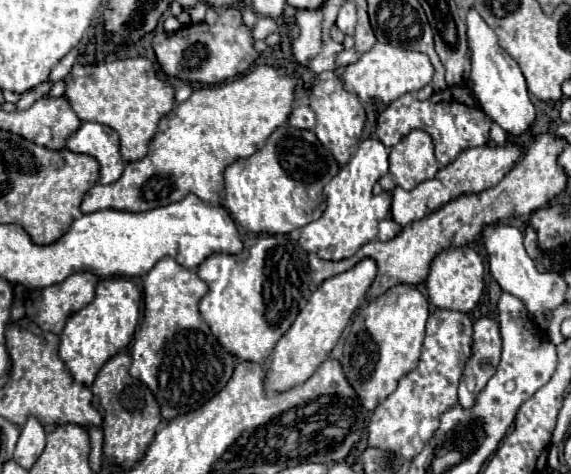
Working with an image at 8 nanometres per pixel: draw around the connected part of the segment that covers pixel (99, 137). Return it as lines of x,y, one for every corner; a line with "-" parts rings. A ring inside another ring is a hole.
82,122
80,128
66,140
66,148
78,154
90,154
100,162
102,184
116,182
124,170
124,160
118,150
118,134
98,122

